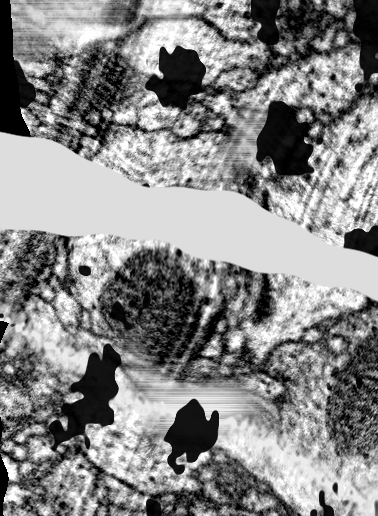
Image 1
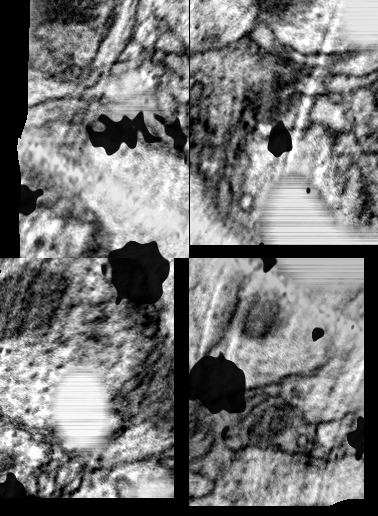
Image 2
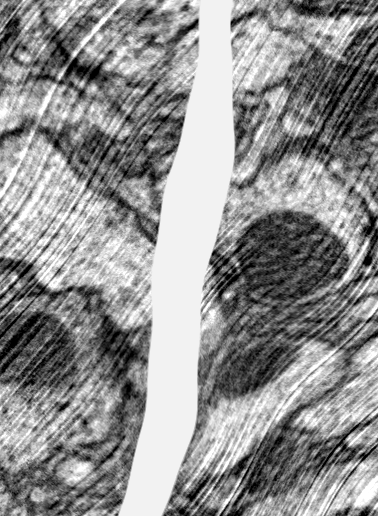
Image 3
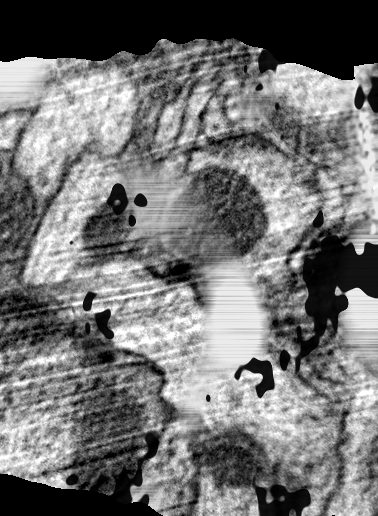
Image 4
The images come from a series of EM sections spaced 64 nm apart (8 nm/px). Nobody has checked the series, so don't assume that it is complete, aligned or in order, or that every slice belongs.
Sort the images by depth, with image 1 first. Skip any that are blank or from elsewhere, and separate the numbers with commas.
1, 3, 4, 2

